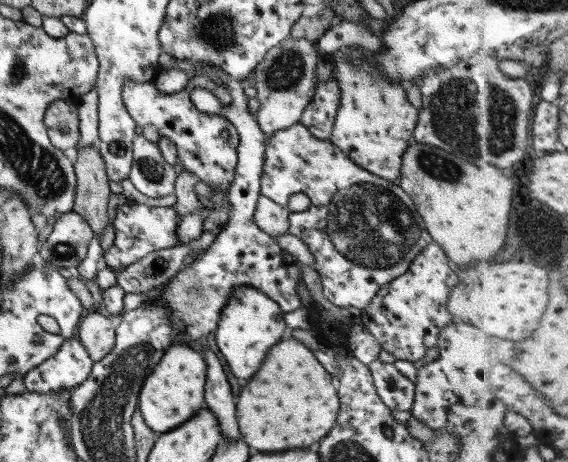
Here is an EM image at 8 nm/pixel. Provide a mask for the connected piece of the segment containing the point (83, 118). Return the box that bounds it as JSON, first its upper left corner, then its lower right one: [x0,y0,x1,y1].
[67,85,98,162]

